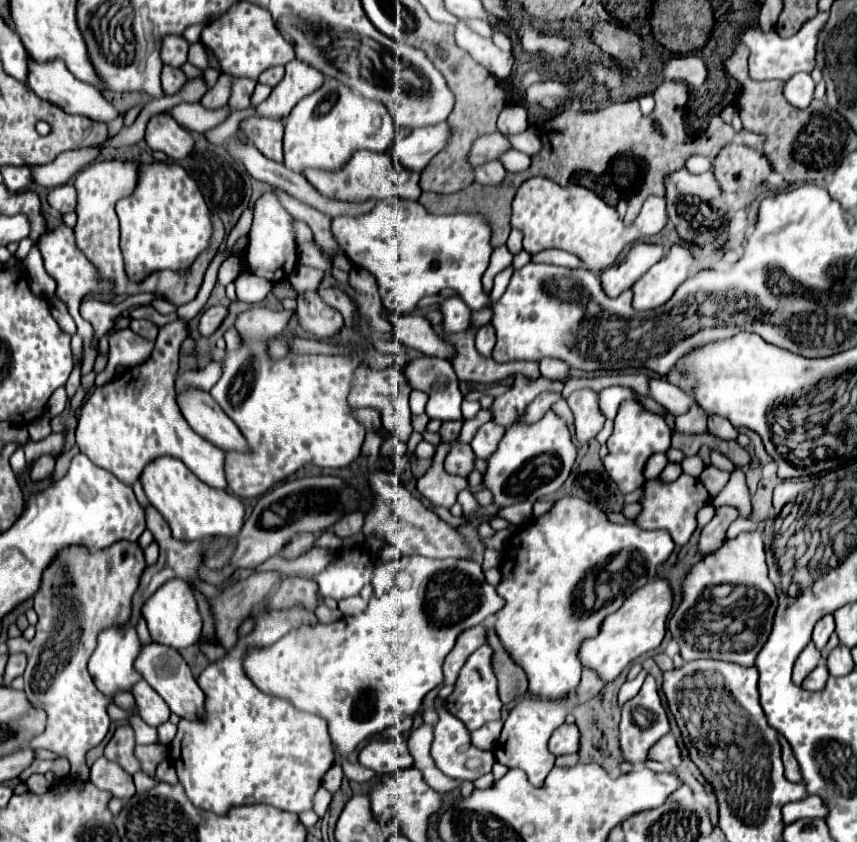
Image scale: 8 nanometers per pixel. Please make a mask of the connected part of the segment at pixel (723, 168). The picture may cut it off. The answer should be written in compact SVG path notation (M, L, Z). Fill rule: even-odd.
M743 143L723 147L713 159L713 175L725 193L751 191L765 183L771 171L773 169L769 159L765 159L765 153Z

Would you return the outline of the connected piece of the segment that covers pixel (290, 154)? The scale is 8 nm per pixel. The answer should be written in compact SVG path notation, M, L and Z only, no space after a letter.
M327 79L313 95L301 99L285 119L285 165L297 173L305 167L335 171L359 149L385 153L393 145L393 139L395 123L383 103L365 99L337 79Z

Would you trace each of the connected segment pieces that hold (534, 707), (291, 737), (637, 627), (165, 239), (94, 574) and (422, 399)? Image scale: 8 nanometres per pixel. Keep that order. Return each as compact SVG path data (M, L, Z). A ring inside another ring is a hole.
M575 693L569 699L563 701L545 701L545 699L531 699L525 697L507 717L501 737L499 737L499 745L495 745L493 753L497 757L497 761L509 769L517 767L523 769L527 773L527 779L533 787L543 787L545 777L549 775L551 767L555 765L555 755L549 751L547 743L549 737L553 735L553 731L563 725L565 715L571 711L571 707L575 705Z
M295 605L285 611L273 611L269 607L253 609L251 617L255 621L253 631L241 637L237 645L233 647L233 651L229 651L225 659L221 659L221 663L209 663L205 671L199 675L197 683L207 697L207 703L205 703L207 719L195 721L195 723L181 719L175 741L169 747L169 761L175 765L179 781L185 787L187 797L199 809L225 815L231 807L261 803L261 805L271 805L275 809L291 811L291 813L311 811L313 795L321 787L325 773L331 769L335 761L327 722L313 713L293 707L293 703L287 703L287 699L259 691L253 685L253 681L247 677L247 673L243 671L243 659L249 649L271 647L291 629L297 629L301 625L313 627L319 621L315 613L311 609L305 609L303 605Z
M657 579L637 589L629 599L625 599L623 607L613 615L607 615L601 623L601 631L593 639L585 639L579 647L579 661L583 667L595 671L603 683L609 683L619 677L619 673L637 657L647 651L653 651L661 645L665 637L665 621L671 611L671 587L667 581Z
M131 161L131 163L135 163L135 167L137 167L137 171L139 171L137 187L135 187L135 191L133 191L129 197L123 197L123 199L117 203L117 215L119 215L119 221L121 221L121 251L123 251L123 257L125 257L125 269L127 269L129 279L133 279L133 281L141 281L141 279L145 279L151 271L163 271L163 269L179 271L179 269L189 269L189 267L195 263L195 259L197 259L203 251L209 249L209 243L211 243L211 237L213 237L213 221L211 221L211 213L209 213L207 203L205 203L205 199L203 199L199 187L197 187L197 181L195 181L195 179L181 167L181 165L177 165L177 163L173 163L173 161L151 163L151 165L147 165L147 163L137 163L137 161Z
M113 543L107 549L85 553L81 549L69 549L63 551L51 567L43 575L41 591L33 597L35 611L39 615L37 633L31 641L25 639L9 639L9 651L11 653L25 653L27 655L27 671L25 671L25 693L33 707L41 707L47 713L47 725L45 731L29 739L29 749L49 749L61 757L67 757L71 761L71 775L73 779L87 781L89 779L89 767L85 763L85 753L99 745L111 725L107 705L111 699L101 693L89 673L87 673L87 661L97 645L97 635L101 629L113 625L113 623L127 623L131 619L131 603L135 589L139 587L141 575L145 571L145 559L143 551L135 547L135 543Z
M413 391L413 393L411 393L411 415L413 415L413 417L423 415L427 401L429 401L429 399L427 399L427 393Z

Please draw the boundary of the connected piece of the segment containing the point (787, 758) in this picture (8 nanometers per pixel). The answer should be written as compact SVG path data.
M779 735L779 743L783 747L783 765L785 765L785 777L791 779L791 783L801 783L803 777L801 777L801 771L799 771L799 763L797 759L793 757L793 751L789 747L789 743Z

